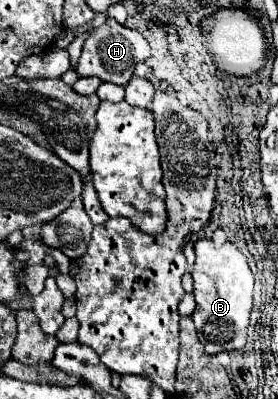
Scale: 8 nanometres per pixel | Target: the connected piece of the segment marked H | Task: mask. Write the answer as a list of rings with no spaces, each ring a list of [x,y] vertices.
[[[107,17],[105,23],[101,27],[93,29],[89,33],[89,37],[85,39],[83,53],[77,63],[77,73],[79,73],[79,77],[99,77],[101,81],[109,81],[115,85],[127,85],[135,71],[135,65],[139,61],[145,61],[149,55],[151,55],[149,43],[139,31],[127,29],[127,27],[119,25],[113,17]]]

